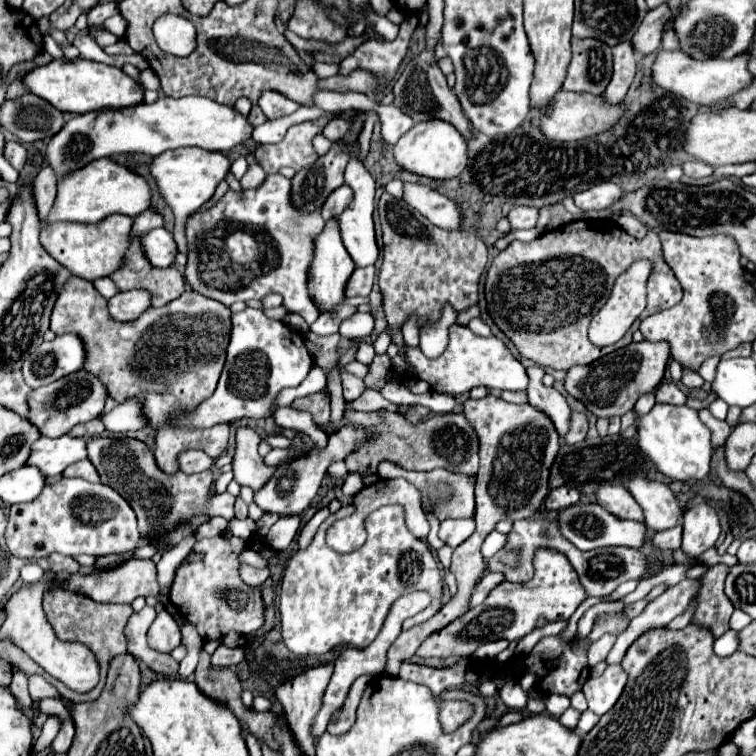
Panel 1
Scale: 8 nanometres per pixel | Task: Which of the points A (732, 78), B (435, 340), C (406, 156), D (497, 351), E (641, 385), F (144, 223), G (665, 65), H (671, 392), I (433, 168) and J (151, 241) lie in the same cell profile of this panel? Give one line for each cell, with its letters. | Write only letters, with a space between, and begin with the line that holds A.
A G
B
C I
D
E
F
H
J

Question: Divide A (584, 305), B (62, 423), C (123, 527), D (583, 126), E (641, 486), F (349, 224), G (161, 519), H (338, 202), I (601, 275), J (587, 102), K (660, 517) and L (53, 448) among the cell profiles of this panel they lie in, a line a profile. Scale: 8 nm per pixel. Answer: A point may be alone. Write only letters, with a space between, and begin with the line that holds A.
A I
B
C
D J
E K
F
G
H
L

